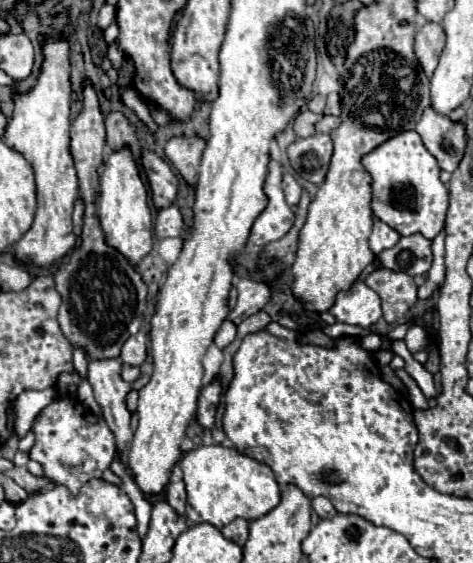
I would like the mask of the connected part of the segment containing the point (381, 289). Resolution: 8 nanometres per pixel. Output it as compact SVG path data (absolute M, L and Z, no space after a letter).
M376 269L366 277L366 285L374 289L382 299L384 319L396 323L416 303L416 283L406 273Z

